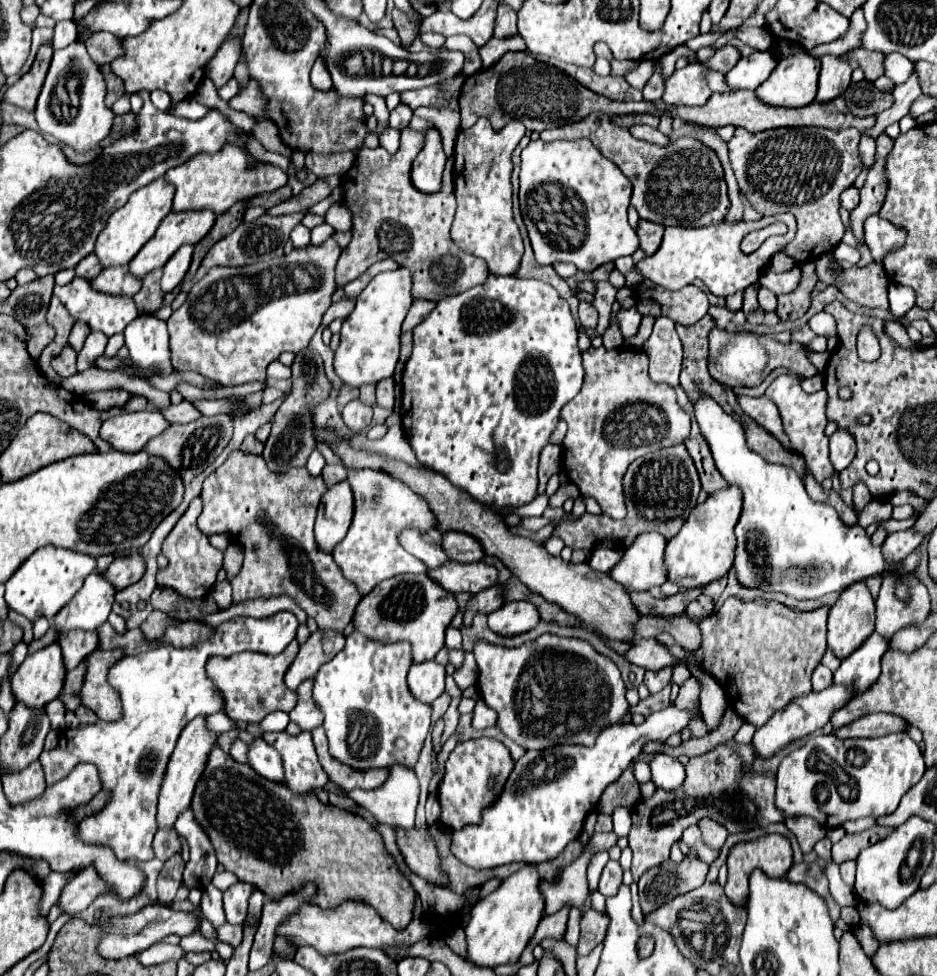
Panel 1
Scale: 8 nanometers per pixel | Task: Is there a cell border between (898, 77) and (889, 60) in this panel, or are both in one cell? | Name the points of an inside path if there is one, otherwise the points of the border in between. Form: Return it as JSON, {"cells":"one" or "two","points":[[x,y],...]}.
{"cells":"one","points":[[895,69]]}

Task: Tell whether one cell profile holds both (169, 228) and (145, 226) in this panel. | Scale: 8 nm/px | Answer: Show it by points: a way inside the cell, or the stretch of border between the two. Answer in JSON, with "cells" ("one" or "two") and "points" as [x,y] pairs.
{"cells":"two","points":[[128,266],[128,263],[136,256],[136,253],[154,236],[162,219],[171,212]]}

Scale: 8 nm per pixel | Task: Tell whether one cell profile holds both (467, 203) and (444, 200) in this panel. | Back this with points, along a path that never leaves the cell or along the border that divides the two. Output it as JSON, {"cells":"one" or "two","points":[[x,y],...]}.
{"cells":"two","points":[[453,156],[454,193],[457,209],[451,226],[451,238],[465,254],[469,253],[484,259],[485,264],[488,266],[489,274]]}

